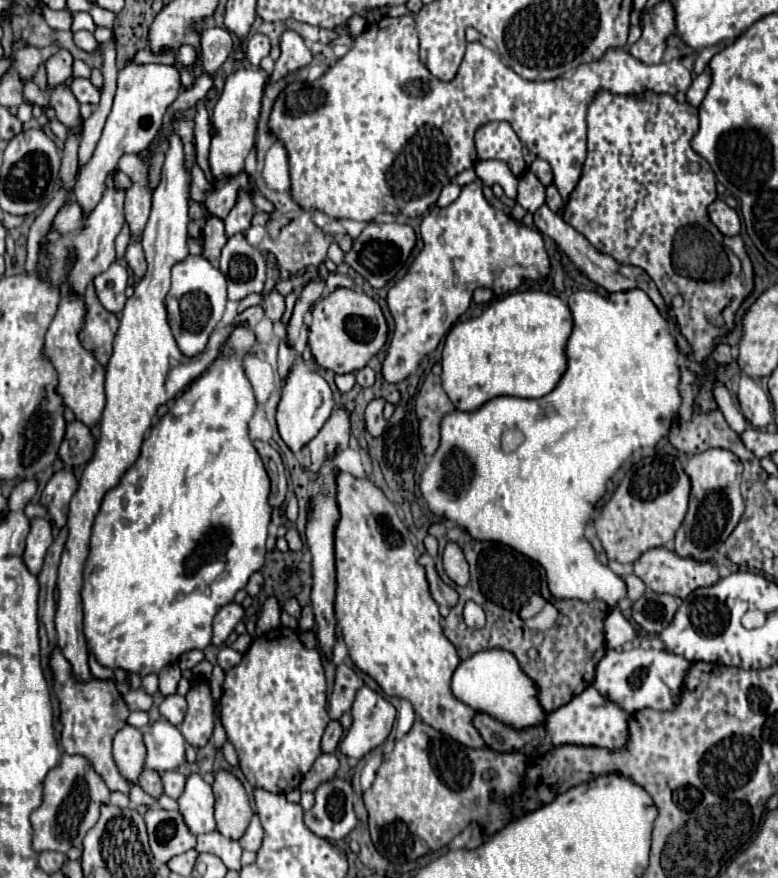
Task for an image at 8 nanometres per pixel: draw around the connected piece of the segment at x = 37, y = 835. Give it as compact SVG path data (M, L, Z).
M62 754L62 762L52 768L44 780L44 802L30 816L34 828L32 848L40 854L54 846L82 846L86 832L98 822L100 806L110 804L110 790L92 770L86 758Z

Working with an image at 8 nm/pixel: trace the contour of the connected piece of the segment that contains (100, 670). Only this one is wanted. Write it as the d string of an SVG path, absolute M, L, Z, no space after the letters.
M90 654L90 670L92 670L92 674L94 674L98 680L116 680L116 678L114 678L114 672L112 672L110 668L100 666L100 664L94 660L92 654Z

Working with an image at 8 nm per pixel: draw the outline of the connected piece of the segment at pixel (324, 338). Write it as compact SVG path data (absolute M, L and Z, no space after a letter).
M336 288L312 306L312 324L308 326L308 346L316 364L336 374L348 374L364 368L368 360L382 350L388 338L388 326L378 302L350 288Z

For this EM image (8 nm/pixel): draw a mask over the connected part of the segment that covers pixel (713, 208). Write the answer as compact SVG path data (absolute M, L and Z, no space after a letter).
M714 200L708 206L708 214L712 224L724 234L724 236L736 236L740 232L740 218L736 210L732 210L724 200Z

